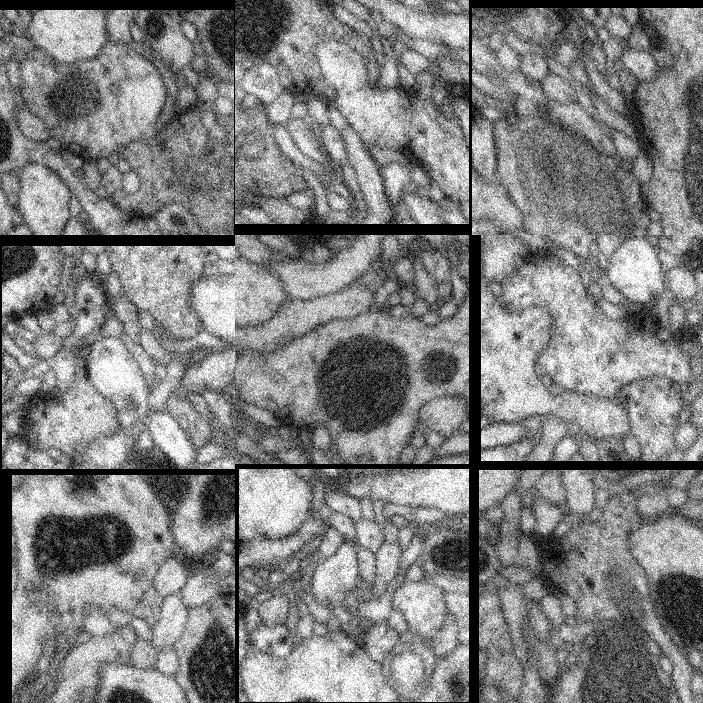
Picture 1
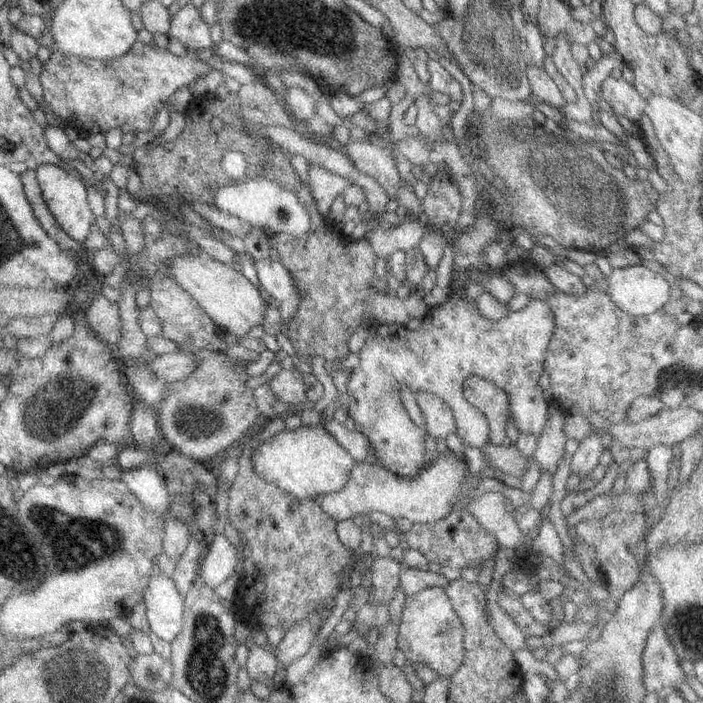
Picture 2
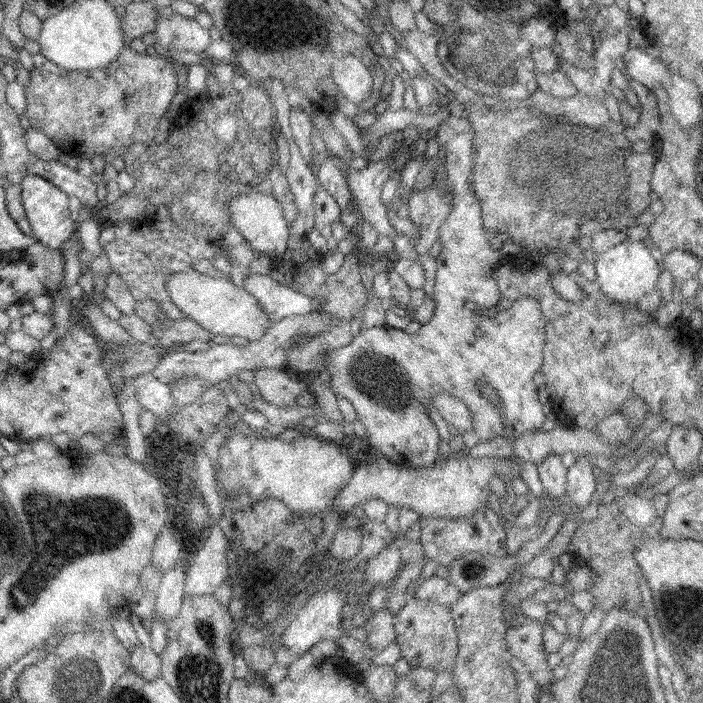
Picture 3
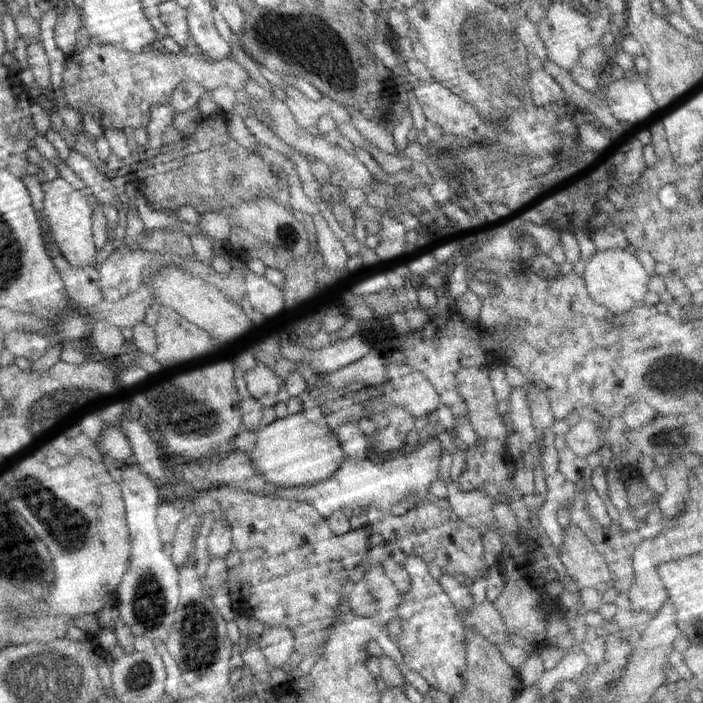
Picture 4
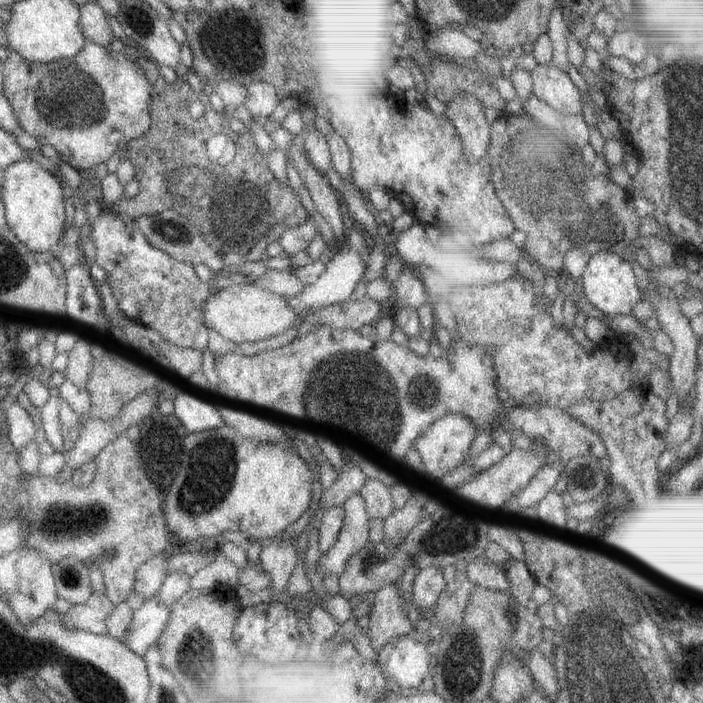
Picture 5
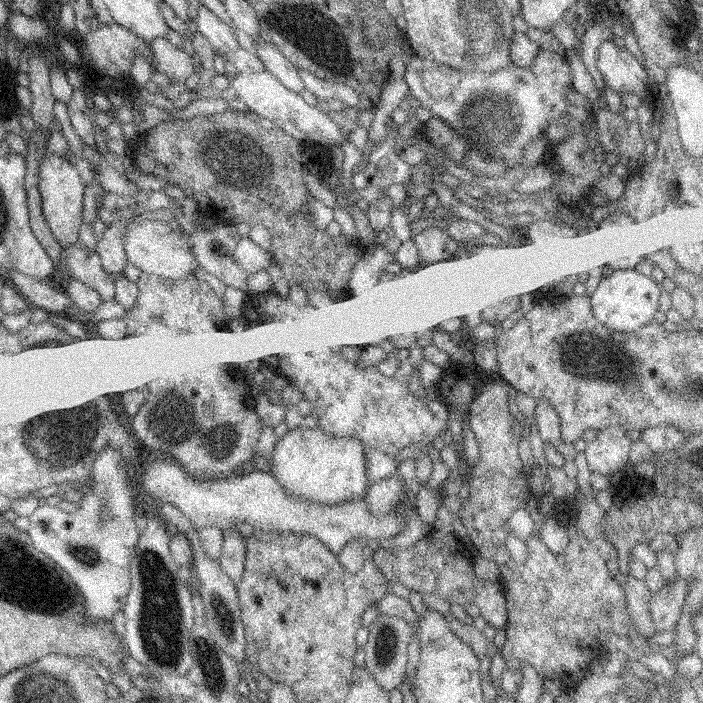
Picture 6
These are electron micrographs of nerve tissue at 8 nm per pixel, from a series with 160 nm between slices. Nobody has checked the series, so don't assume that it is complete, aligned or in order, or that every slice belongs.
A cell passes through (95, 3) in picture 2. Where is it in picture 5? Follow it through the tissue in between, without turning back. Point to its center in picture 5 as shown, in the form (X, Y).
(43, 28)

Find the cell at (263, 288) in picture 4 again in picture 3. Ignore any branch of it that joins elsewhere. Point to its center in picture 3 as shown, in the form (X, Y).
(277, 302)

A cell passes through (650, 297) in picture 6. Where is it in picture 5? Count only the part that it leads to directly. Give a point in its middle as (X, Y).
(608, 282)

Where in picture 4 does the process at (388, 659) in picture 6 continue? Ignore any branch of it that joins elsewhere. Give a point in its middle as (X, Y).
(375, 598)

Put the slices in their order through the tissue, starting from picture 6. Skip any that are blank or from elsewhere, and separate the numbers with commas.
6, 4, 2, 3, 1, 5

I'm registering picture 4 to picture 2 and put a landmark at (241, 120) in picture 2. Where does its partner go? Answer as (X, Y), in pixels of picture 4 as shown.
(242, 132)

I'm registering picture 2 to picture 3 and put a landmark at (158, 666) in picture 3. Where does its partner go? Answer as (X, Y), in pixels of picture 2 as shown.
(161, 661)

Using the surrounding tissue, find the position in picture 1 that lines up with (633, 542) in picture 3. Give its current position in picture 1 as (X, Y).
(646, 538)

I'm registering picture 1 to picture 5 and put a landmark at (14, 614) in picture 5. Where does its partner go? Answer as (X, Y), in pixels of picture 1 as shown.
(28, 636)

